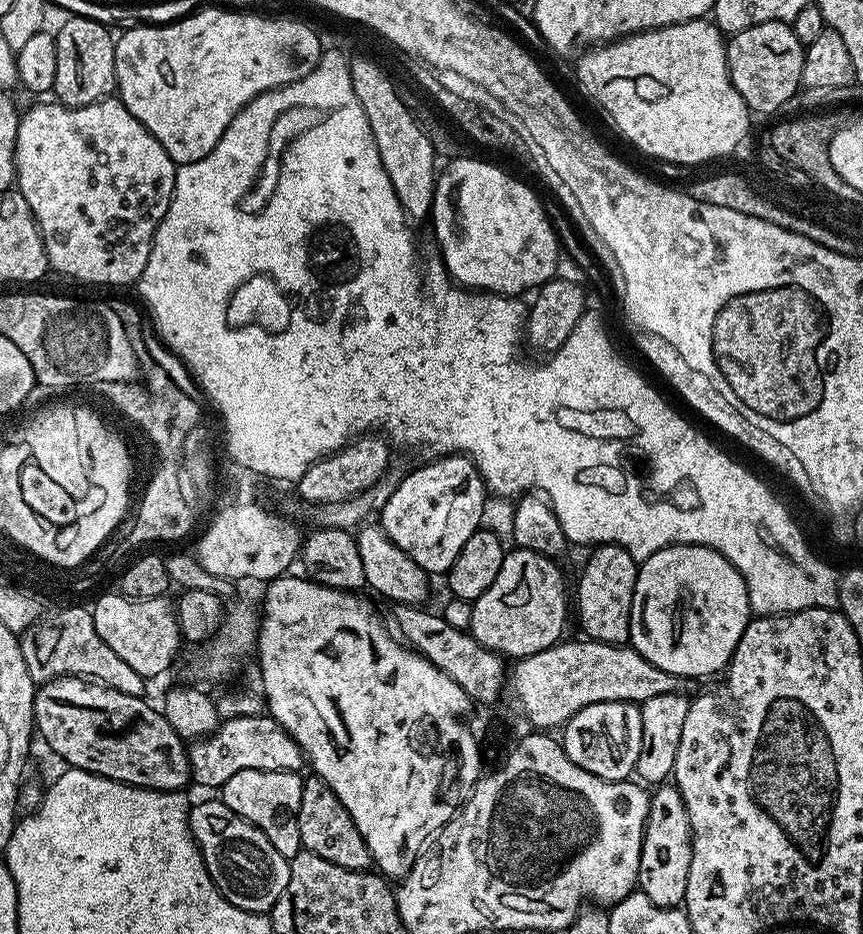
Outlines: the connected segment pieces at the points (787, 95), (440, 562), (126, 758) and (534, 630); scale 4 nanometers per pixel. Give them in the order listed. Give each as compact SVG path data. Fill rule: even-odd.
M783 20L762 22L735 33L727 41L728 69L734 90L742 94L749 113L776 112L802 88L805 45L798 42L791 23Z
M453 454L429 459L428 464L421 468L416 468L413 472L404 472L400 478L400 485L390 494L390 502L378 514L378 523L383 528L385 534L422 570L429 574L446 574L454 566L458 554L462 554L462 546L470 542L472 535L481 531L484 520L484 496L486 497L486 485L484 479L480 477L480 472L469 456Z
M63 676L37 687L34 724L39 737L41 734L46 742L45 747L60 754L71 768L86 770L123 784L138 785L140 788L163 792L181 791L192 780L187 743L170 726L163 711L148 705L146 701L82 676Z
M513 547L505 555L498 578L472 606L472 637L505 658L538 654L565 635L564 623L570 616L570 596L564 593L561 565L542 554ZM561 635L561 636L560 636ZM512 656L512 657L511 657Z

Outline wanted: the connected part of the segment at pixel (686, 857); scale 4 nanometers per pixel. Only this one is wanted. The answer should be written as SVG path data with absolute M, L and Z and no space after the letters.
M660 786L648 801L648 821L644 827L644 845L640 855L639 891L654 902L654 906L679 908L686 894L692 857L692 827L682 794L675 786Z

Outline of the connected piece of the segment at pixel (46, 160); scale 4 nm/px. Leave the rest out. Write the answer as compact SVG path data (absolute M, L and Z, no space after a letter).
M118 98L81 108L51 103L36 104L20 117L15 183L40 228L49 269L88 284L135 285L146 270L156 228L172 201L178 165L166 154L162 142Z

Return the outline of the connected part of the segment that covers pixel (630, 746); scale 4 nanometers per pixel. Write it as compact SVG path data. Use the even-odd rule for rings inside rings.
M631 702L594 703L574 714L563 725L564 752L582 770L600 780L626 780L636 771L638 750L642 750L642 714L640 705Z

